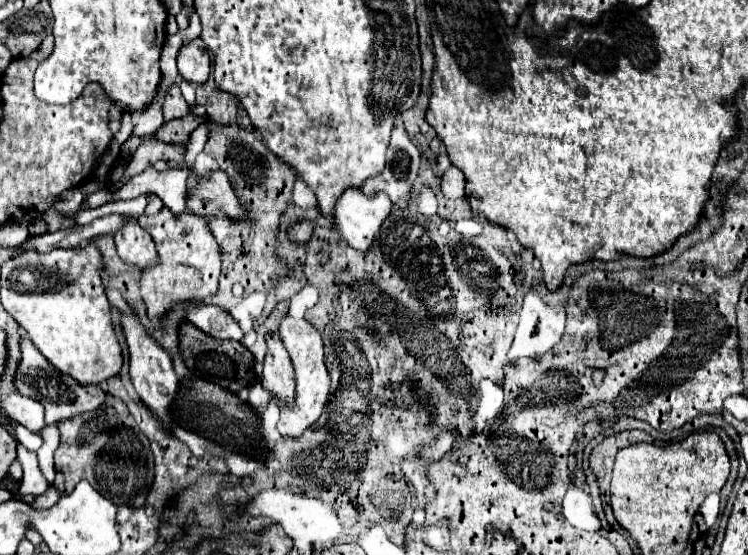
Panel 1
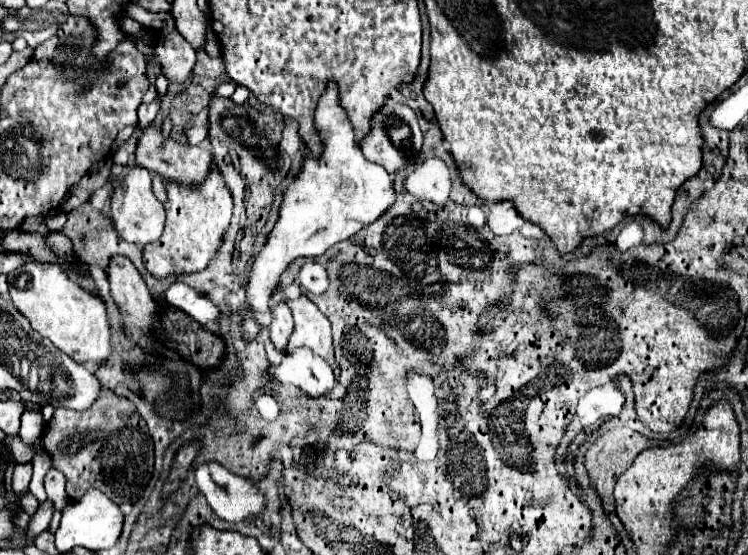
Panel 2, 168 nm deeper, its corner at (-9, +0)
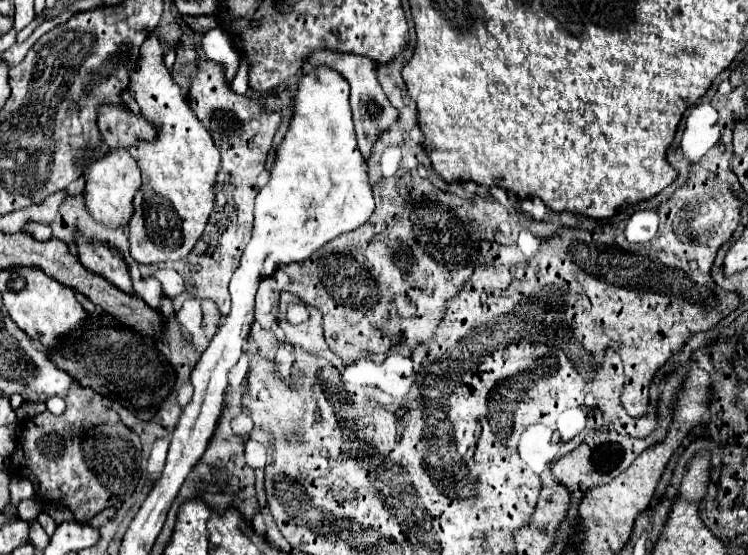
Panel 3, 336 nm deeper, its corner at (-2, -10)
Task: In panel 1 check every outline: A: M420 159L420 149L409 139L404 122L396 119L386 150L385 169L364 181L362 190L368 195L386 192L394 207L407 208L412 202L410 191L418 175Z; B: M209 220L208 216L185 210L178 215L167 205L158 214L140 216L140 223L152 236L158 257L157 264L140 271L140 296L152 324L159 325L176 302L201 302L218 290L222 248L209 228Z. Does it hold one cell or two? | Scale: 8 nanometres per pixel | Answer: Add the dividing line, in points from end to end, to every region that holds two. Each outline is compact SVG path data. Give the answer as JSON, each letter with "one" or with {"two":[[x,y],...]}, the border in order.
{"A":"one","B":"one"}

